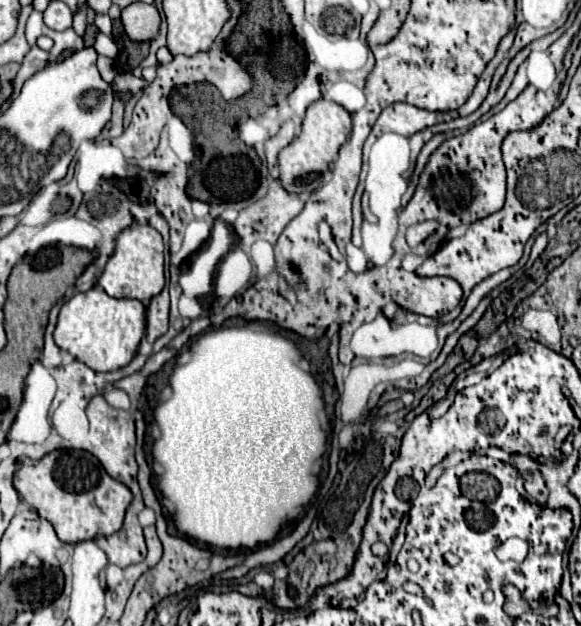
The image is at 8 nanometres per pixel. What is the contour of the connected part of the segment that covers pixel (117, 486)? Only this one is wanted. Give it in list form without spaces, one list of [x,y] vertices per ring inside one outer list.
[[[56,450],[34,466],[20,466],[14,472],[14,488],[22,500],[54,526],[58,538],[66,544],[118,532],[122,528],[124,512],[132,502],[132,492],[122,482],[110,478],[98,458],[84,450]]]

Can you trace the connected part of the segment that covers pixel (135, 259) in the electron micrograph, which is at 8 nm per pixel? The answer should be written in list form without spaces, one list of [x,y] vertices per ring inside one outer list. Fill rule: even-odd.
[[[134,224],[128,230],[120,232],[116,252],[106,262],[106,268],[98,280],[104,292],[112,298],[136,298],[150,300],[160,294],[164,288],[164,242],[162,234],[150,224]]]

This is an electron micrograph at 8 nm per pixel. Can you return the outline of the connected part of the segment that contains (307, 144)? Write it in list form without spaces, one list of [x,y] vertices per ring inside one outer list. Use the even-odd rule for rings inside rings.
[[[318,100],[306,110],[306,118],[302,122],[302,132],[298,138],[294,138],[278,156],[280,166],[280,182],[286,192],[302,194],[302,192],[314,192],[322,182],[324,174],[328,172],[330,162],[338,156],[340,146],[350,136],[352,122],[350,114],[336,102],[330,100]]]

